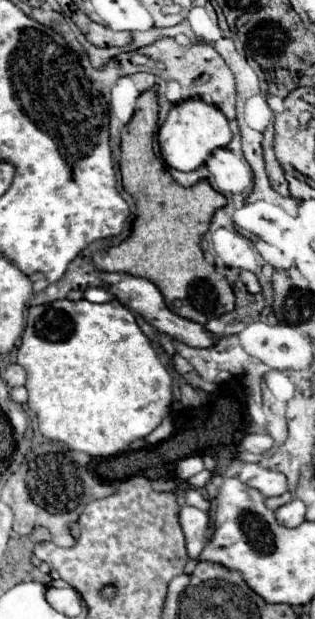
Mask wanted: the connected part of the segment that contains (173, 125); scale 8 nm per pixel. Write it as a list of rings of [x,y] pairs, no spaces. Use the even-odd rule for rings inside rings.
[[[191,97],[175,103],[169,109],[165,123],[159,127],[157,141],[161,157],[169,167],[179,171],[193,171],[205,163],[209,153],[213,153],[217,147],[225,147],[231,141],[229,121],[219,107],[209,105],[199,97]]]

